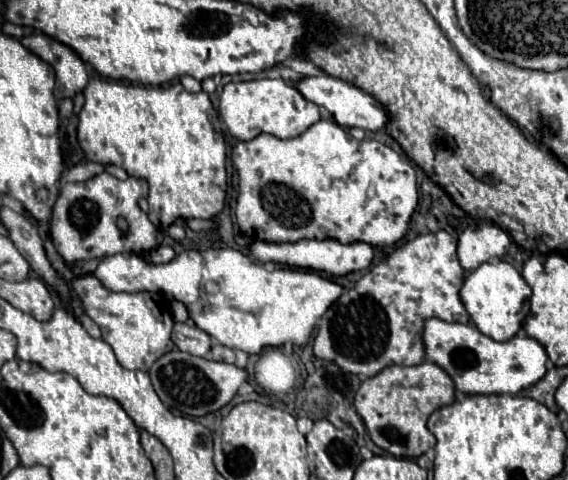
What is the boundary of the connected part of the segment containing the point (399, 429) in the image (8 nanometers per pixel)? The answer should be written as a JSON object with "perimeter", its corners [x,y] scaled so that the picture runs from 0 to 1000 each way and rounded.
{"perimeter":[[[745,752],[738,760],[727,760],[727,765],[688,760],[688,765],[678,765],[660,785],[643,790],[636,798],[629,823],[625,823],[625,852],[636,865],[636,873],[643,877],[650,910],[664,931],[678,935],[681,944],[688,944],[692,952],[702,952],[702,956],[734,956],[738,948],[745,948],[752,935],[759,935],[766,927],[766,910],[752,894],[755,865],[762,856],[798,840],[798,835],[801,835],[801,798],[798,798],[798,790],[790,790],[790,781],[776,765],[769,765],[766,756]]]}

